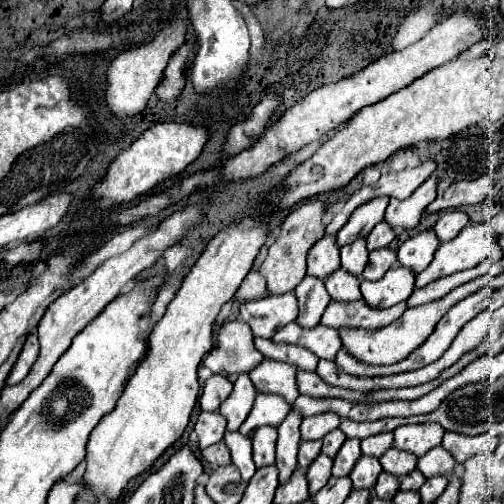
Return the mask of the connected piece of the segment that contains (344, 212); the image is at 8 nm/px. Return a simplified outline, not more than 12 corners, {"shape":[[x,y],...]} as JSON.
{"shape":[[434,161],[382,175],[358,189],[326,227],[336,235],[354,209],[376,197],[410,197],[436,169]]}

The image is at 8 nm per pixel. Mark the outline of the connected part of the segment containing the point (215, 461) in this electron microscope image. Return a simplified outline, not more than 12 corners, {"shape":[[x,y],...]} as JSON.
{"shape":[[224,441],[206,447],[202,459],[210,467],[230,465]]}

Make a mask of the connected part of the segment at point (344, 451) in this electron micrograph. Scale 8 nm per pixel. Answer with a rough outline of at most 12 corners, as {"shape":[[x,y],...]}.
{"shape":[[348,439],[334,457],[332,477],[350,475],[362,457],[360,439]]}

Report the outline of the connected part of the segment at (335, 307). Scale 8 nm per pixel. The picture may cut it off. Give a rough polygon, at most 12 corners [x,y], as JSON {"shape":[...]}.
{"shape":[[362,299],[332,301],[322,325],[376,331],[400,317],[406,303],[370,309]]}

